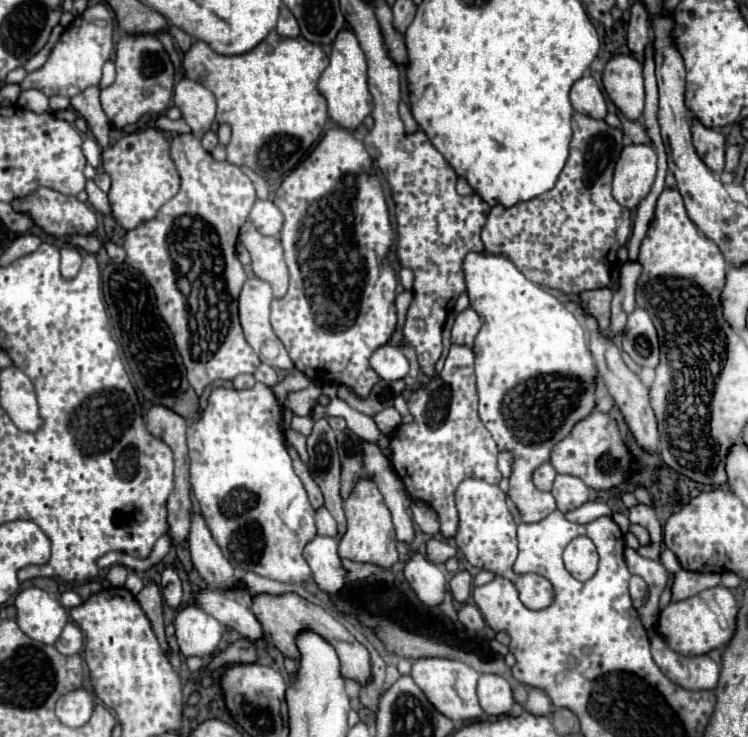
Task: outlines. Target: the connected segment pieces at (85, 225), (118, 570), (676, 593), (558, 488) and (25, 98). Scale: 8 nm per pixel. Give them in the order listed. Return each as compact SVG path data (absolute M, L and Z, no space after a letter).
M38 187L26 197L18 197L12 203L12 209L18 213L26 213L32 217L34 225L40 227L44 233L52 237L62 237L62 235L90 235L97 228L98 218L96 211L86 203L78 201L76 197L62 195L54 189L48 187Z
M112 565L112 585L114 587L124 587L128 569L124 565Z
M678 571L672 583L672 601L682 601L698 595L704 589L720 585L720 575L716 573L696 573L696 571Z
M556 475L552 495L562 513L568 513L588 501L588 487L584 481L572 475Z
M28 89L28 91L22 91L22 95L18 97L18 105L22 109L28 109L28 111L34 111L34 113L46 113L50 111L48 107L48 97L36 89Z

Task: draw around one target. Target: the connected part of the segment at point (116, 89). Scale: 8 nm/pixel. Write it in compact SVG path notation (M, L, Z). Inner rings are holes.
M124 35L116 47L116 81L100 91L100 103L108 121L122 129L142 115L160 115L172 103L174 67L156 35Z

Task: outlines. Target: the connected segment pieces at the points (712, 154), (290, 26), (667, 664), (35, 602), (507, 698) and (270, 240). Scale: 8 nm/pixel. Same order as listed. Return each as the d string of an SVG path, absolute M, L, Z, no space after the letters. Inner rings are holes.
M692 119L692 137L694 147L700 155L700 159L716 173L724 171L724 145L726 139L716 129L704 127L698 119Z
M282 7L280 19L278 19L278 25L276 25L276 31L278 31L282 37L298 37L298 35L300 35L298 21L294 19L294 15L292 15L292 11L290 11L288 7Z
M654 635L650 639L650 649L656 665L672 683L690 691L712 691L716 687L720 665L714 663L708 655L684 657L672 651L660 635Z
M28 587L16 595L14 605L18 609L18 625L26 635L46 645L58 641L68 621L68 613L58 597L38 587Z
M484 673L478 681L478 699L488 715L502 715L508 713L514 705L510 683L500 675Z
M246 221L240 229L240 241L250 251L252 269L256 277L270 283L274 297L286 295L288 289L288 269L284 263L282 243L276 237L262 235L252 221Z

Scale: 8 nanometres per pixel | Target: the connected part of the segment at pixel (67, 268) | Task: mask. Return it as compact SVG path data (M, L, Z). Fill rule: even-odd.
M62 247L60 249L60 255L62 255L62 261L60 261L60 271L62 271L62 277L64 279L72 279L76 277L76 273L80 271L80 265L82 265L82 255L76 247Z

